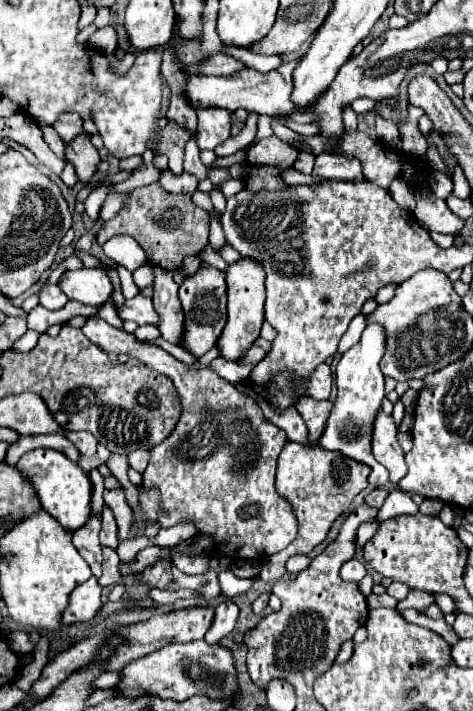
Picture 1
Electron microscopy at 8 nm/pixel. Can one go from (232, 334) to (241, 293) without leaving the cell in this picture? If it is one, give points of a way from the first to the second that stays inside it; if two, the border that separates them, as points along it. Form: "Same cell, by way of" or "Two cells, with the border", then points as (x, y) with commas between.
Same cell, by way of (233, 320)

